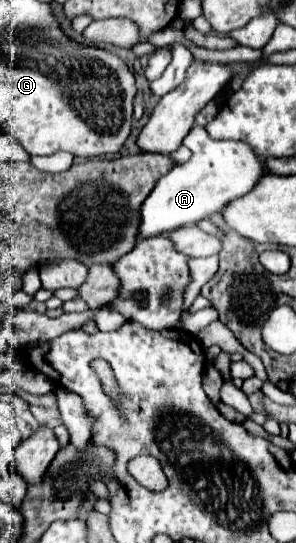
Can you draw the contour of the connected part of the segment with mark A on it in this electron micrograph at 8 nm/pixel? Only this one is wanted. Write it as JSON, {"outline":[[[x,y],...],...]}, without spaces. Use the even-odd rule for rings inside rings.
{"outline":[[[194,126],[184,138],[184,146],[192,150],[188,162],[174,166],[164,178],[156,182],[156,188],[142,204],[142,238],[158,236],[186,224],[196,224],[210,214],[222,212],[232,200],[248,194],[258,180],[268,174],[264,160],[246,142],[236,140],[212,140],[202,126]]]}

